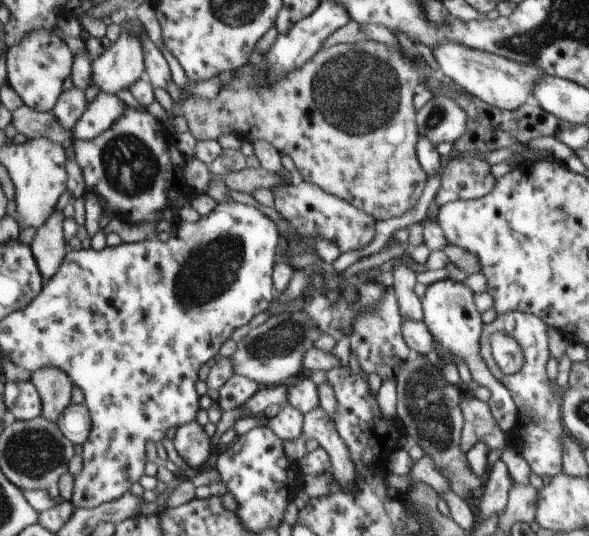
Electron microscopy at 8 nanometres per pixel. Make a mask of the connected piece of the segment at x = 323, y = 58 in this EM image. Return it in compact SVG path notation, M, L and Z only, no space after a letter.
M370 39L360 41L356 49L338 44L321 49L301 68L264 87L258 87L258 81L254 79L255 66L247 64L239 70L240 75L224 84L217 97L208 99L190 95L182 110L190 133L198 142L220 140L232 134L251 142L266 139L279 153L294 161L304 182L321 186L326 193L350 201L358 209L370 213L370 217L382 221L400 217L404 211L413 209L426 183L426 171L417 157L421 131L414 95L422 75L416 64L413 58L406 57L406 53L400 53L400 49L390 49L390 45Z

